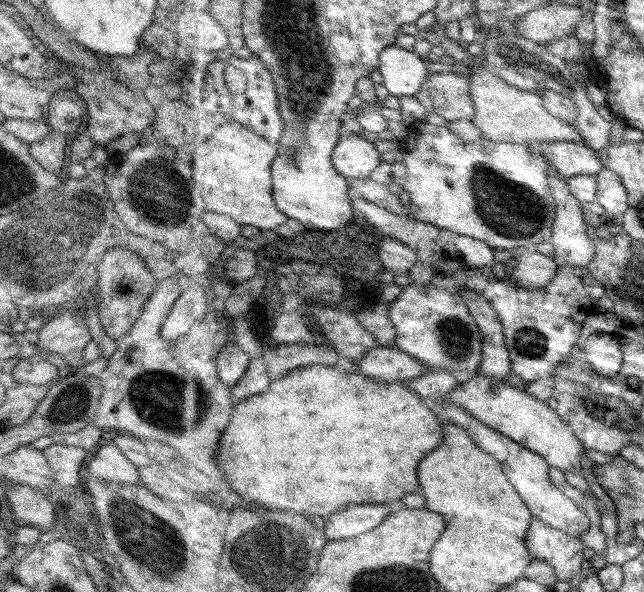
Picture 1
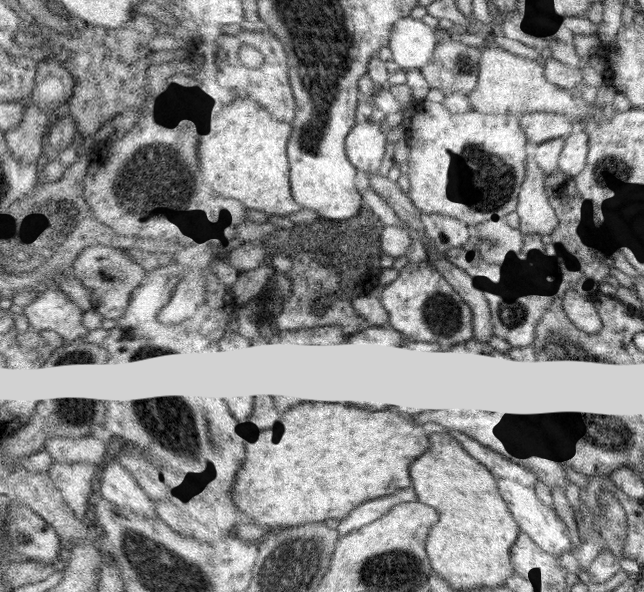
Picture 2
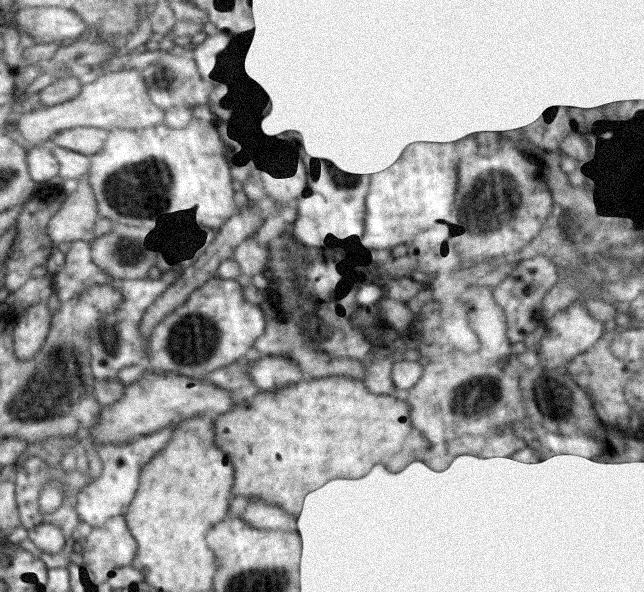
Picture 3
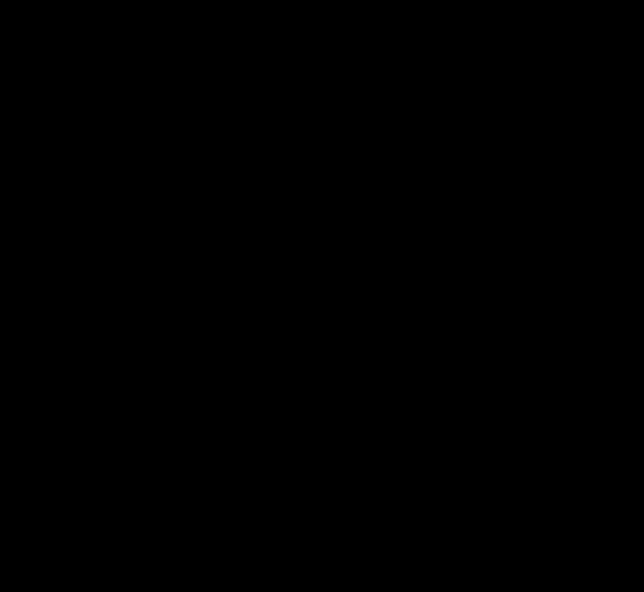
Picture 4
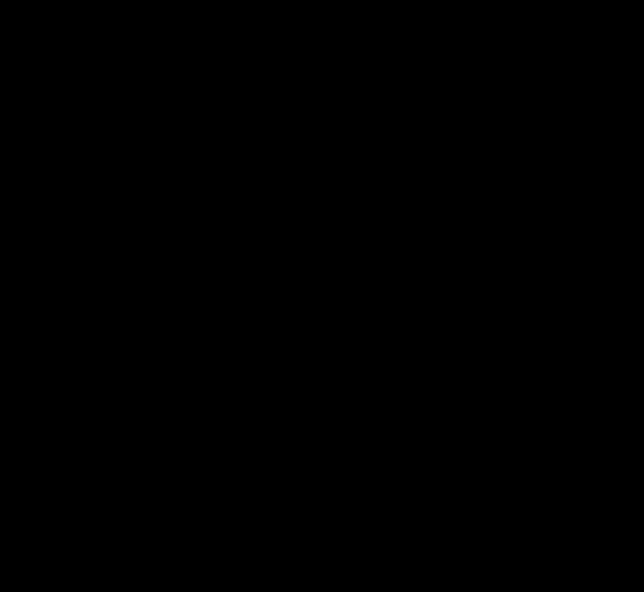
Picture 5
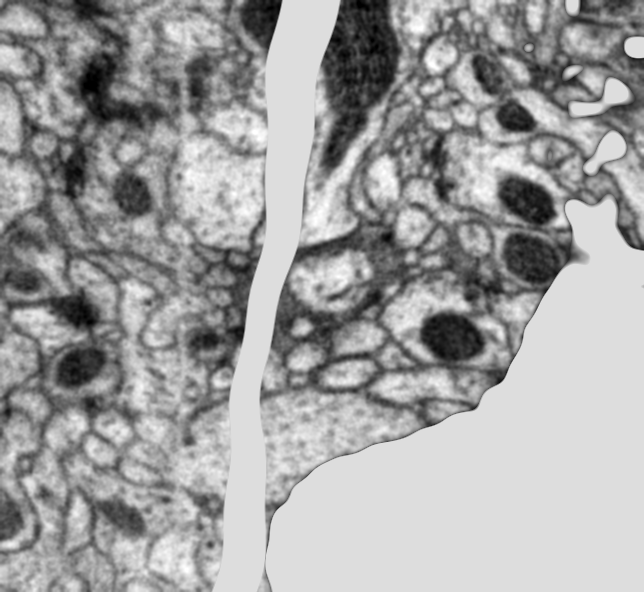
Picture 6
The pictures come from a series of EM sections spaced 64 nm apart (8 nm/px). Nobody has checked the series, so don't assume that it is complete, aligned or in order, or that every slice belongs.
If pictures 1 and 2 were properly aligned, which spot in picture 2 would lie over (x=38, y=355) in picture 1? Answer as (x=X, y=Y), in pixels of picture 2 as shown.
(x=31, y=327)

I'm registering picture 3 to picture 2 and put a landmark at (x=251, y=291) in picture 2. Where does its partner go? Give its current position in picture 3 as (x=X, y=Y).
(x=394, y=320)

